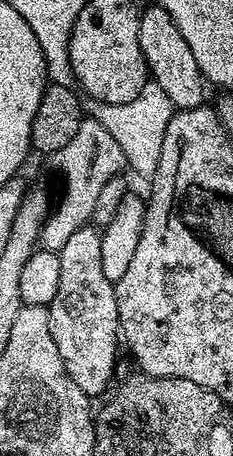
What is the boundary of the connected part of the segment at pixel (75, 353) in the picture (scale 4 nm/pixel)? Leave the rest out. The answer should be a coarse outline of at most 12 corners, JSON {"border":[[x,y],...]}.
{"border":[[101,232],[62,245],[50,333],[70,381],[109,390],[122,339]]}

